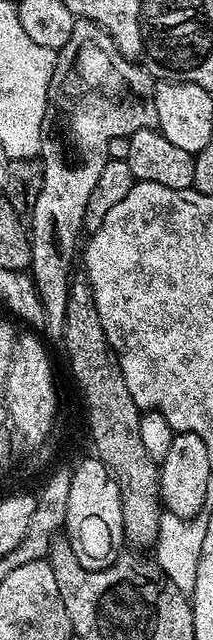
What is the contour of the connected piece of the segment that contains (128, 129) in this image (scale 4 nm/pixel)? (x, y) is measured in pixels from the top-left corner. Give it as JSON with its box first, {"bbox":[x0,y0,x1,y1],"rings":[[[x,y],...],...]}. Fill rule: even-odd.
{"bbox":[29,18,156,342],"rings":[[[82,18],[76,19],[73,26],[73,34],[69,34],[69,40],[65,42],[65,46],[56,55],[55,65],[53,66],[53,74],[49,82],[49,94],[47,95],[47,113],[43,119],[43,129],[41,130],[41,138],[39,139],[39,155],[38,159],[43,165],[43,181],[41,182],[41,194],[37,194],[37,206],[33,206],[29,217],[29,275],[31,281],[35,284],[35,290],[39,295],[41,306],[45,312],[47,323],[45,332],[55,339],[55,342],[62,341],[63,327],[65,326],[65,310],[67,309],[67,289],[69,287],[69,275],[71,270],[71,255],[75,252],[75,239],[78,238],[79,232],[84,231],[83,215],[85,214],[85,206],[89,202],[89,194],[93,194],[93,186],[95,179],[101,174],[105,163],[105,153],[107,144],[113,138],[118,136],[129,137],[137,130],[142,128],[155,128],[155,86],[156,81],[152,80],[146,72],[137,64],[126,60],[111,41],[111,37],[103,31],[102,28],[92,24],[91,21]]]}

